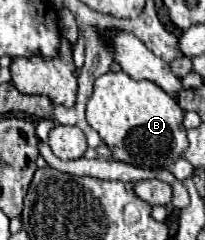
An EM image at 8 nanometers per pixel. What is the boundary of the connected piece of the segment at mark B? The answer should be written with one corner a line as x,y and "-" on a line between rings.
107,72
95,80
93,96
87,102
87,122
93,130
99,132
103,142
111,148
113,158
139,166
169,166
175,162
181,152
187,148
185,126
183,126
183,110
179,104
163,92
157,84
149,80
133,80
125,72

